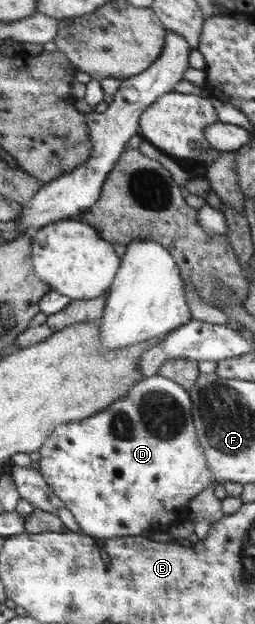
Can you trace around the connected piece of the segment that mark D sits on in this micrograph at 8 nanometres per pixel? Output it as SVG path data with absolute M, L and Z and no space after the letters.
M158 373L151 377L141 378L129 391L125 397L113 401L107 409L101 410L99 413L86 417L81 421L65 422L58 425L50 433L40 447L39 473L47 482L47 485L55 492L55 495L63 501L67 509L73 513L81 534L89 537L99 537L106 541L111 538L121 536L141 536L150 531L158 531L168 529L175 522L182 522L189 519L190 511L188 503L201 493L204 489L215 487L219 483L214 476L213 470L210 468L206 460L206 453L203 451L199 443L197 432L195 429L194 419L192 416L193 400L190 392L183 389L177 382L171 381L167 377L161 377Z

